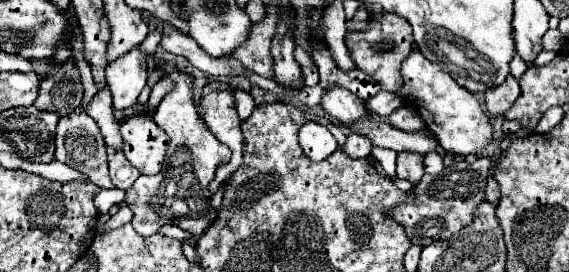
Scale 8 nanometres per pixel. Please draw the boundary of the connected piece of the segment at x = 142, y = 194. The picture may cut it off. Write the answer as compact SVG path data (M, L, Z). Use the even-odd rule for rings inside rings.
M164 67L174 81L174 91L168 93L152 115L154 123L164 129L168 137L168 151L164 165L158 175L140 175L130 189L126 189L126 205L132 209L132 225L140 235L154 235L164 225L176 225L194 237L200 237L218 217L218 211L210 205L208 185L214 179L218 165L230 161L230 149L222 145L210 129L204 125L200 115L196 113L192 101L194 81L190 75L176 71L174 67Z

